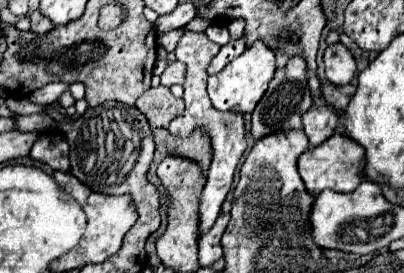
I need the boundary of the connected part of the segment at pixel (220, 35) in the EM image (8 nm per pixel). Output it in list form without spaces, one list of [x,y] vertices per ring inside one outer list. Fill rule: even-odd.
[[[218,22],[212,24],[206,29],[205,34],[211,41],[219,44],[220,46],[223,46],[230,41],[228,28],[223,23]]]

